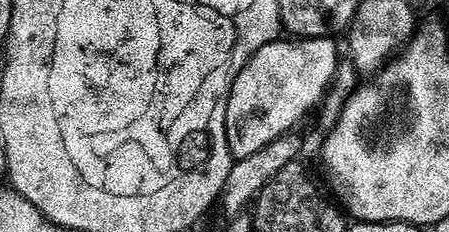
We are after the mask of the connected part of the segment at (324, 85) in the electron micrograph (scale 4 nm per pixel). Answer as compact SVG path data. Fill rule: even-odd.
M279 38L267 44L259 53L250 57L243 69L238 69L231 86L229 112L233 117L233 132L237 137L237 148L244 157L263 152L271 143L282 140L296 131L298 124L322 102L339 72L339 48L331 38L309 40L299 38L292 42Z

